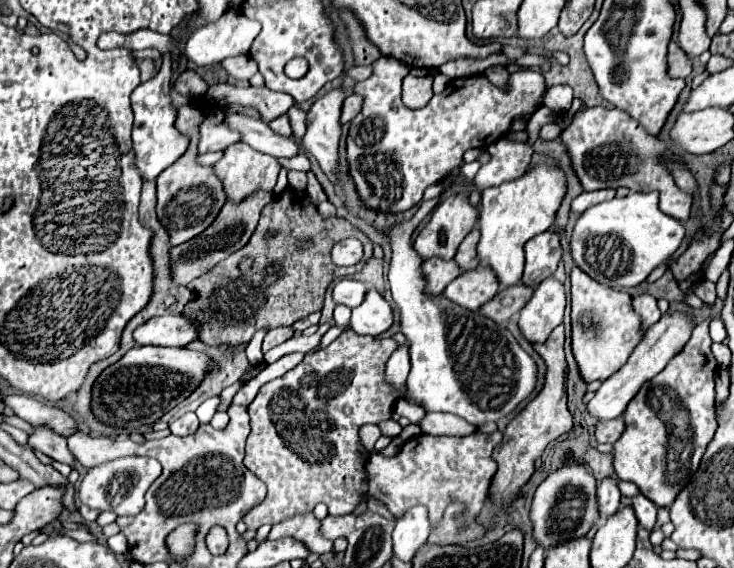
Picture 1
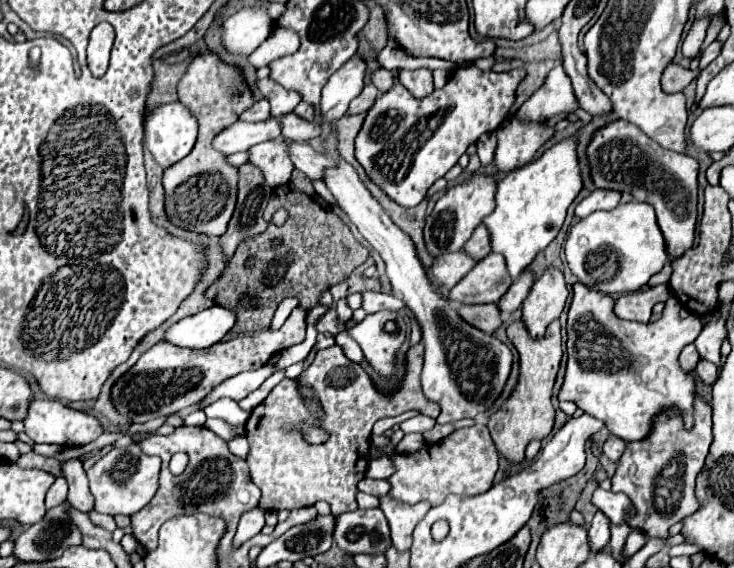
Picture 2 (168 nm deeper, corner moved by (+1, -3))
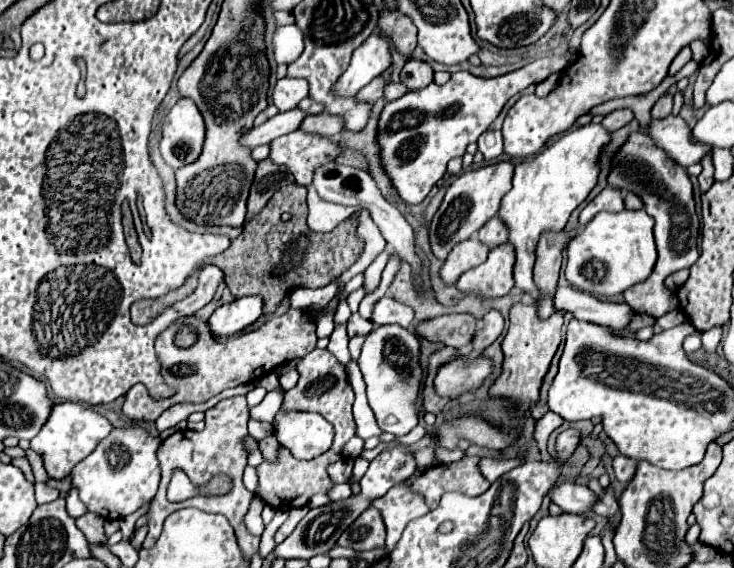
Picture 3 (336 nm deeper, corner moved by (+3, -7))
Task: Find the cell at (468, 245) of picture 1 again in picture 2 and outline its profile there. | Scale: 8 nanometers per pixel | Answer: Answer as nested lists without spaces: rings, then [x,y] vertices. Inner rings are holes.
[[[481,224],[481,226],[473,232],[473,236],[465,242],[463,252],[465,252],[467,256],[471,256],[473,260],[483,260],[483,258],[489,254],[489,234],[485,232],[485,226],[483,226],[483,224]]]

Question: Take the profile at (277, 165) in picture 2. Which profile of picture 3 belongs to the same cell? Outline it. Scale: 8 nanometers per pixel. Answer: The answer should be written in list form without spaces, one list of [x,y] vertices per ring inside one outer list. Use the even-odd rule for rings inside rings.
[[[295,130],[271,142],[269,158],[275,164],[287,166],[299,184],[309,186],[315,168],[333,162],[339,154],[341,146],[335,144],[331,138]]]

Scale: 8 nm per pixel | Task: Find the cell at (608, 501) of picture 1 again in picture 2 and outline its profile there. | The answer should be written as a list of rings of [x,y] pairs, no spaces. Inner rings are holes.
[[[599,510],[589,528],[589,544],[591,544],[593,552],[597,552],[609,544],[609,524],[611,524],[609,518]]]

